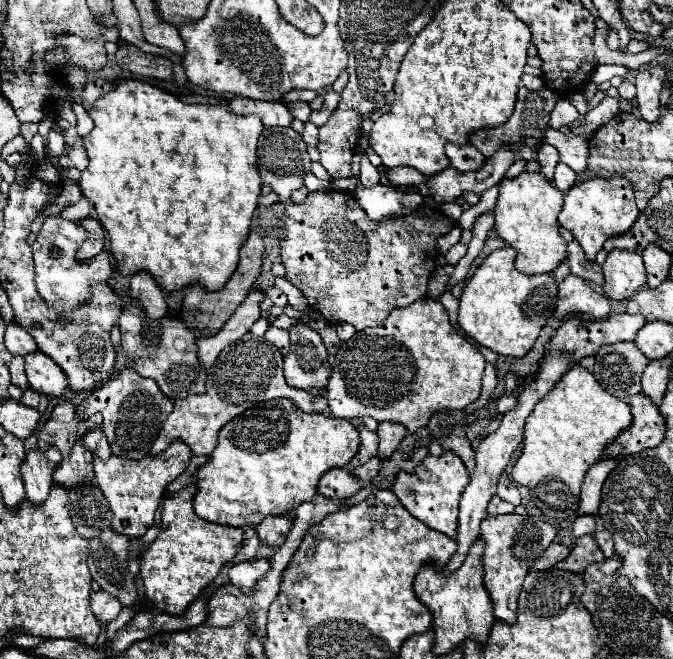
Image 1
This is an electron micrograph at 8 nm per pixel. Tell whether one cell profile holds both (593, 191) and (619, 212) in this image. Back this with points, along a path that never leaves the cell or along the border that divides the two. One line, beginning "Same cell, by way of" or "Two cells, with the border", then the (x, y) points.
Same cell, by way of (619, 210)

